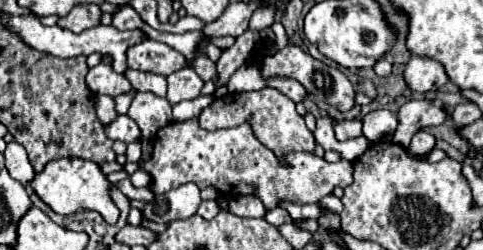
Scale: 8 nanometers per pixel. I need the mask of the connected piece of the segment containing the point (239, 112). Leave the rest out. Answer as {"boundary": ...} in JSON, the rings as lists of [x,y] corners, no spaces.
{"boundary":[[[259,90],[259,92],[243,92],[243,94],[233,94],[233,102],[227,98],[215,98],[209,108],[205,108],[199,116],[199,124],[205,130],[217,130],[217,128],[233,128],[243,124],[245,120],[251,122],[255,136],[265,144],[269,150],[273,150],[279,158],[287,152],[313,152],[315,148],[315,138],[307,130],[303,116],[295,110],[295,102],[281,94],[279,90]]]}

